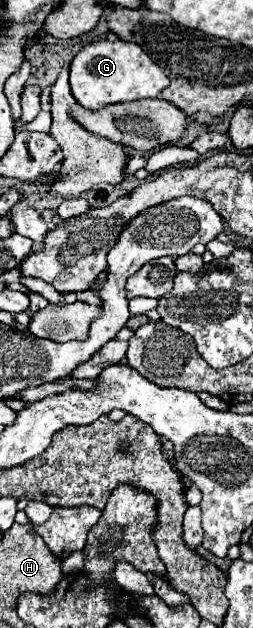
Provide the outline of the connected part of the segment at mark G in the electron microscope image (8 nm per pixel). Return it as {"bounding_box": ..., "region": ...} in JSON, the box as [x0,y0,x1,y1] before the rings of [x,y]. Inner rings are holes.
{"bounding_box":[70,41,170,109],"region":[[[96,41],[84,47],[70,63],[70,91],[86,109],[102,109],[114,103],[130,103],[138,99],[158,97],[170,79],[166,73],[136,45],[128,41]]]}

